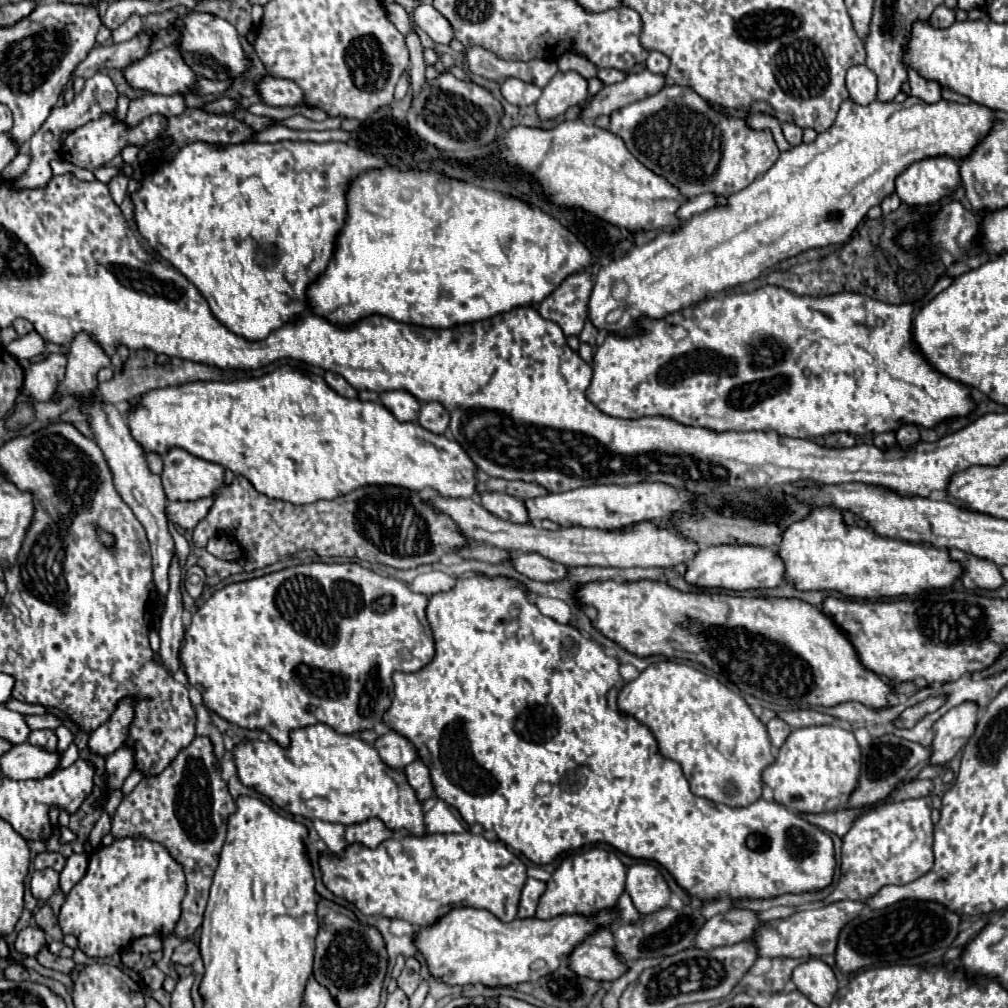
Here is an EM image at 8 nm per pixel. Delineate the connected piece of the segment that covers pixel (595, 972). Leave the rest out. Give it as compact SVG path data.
M605 929L572 951L570 969L596 981L616 981L628 971L628 963L614 949L613 932Z

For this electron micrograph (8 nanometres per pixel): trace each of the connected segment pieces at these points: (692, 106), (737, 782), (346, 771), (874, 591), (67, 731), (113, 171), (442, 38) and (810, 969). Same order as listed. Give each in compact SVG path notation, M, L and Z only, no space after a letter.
M678 85L664 87L654 95L616 109L610 115L610 131L626 143L628 151L642 165L674 183L686 197L696 197L706 191L714 191L718 195L738 193L756 177L764 175L780 155L770 131L752 131L744 125L744 119L730 119L722 113L716 113L700 95L696 95L688 87Z
M660 661L646 667L638 679L626 683L618 695L618 707L644 723L656 737L660 753L682 765L682 771L690 783L694 795L724 803L730 807L744 807L754 803L762 795L762 769L774 763L772 743L764 723L752 713L742 695L730 691L718 679L674 661Z
M312 725L312 727L292 731L288 749L282 749L274 741L248 741L248 743L236 745L232 753L234 753L234 763L238 767L240 781L246 787L252 787L254 791L270 797L272 803L276 803L280 809L292 815L330 821L330 823L342 823L342 825L380 819L394 833L410 833L416 837L426 835L422 801L416 797L416 791L410 787L410 783L406 783L404 771L390 769L380 759L376 747L362 741L356 735L338 735L328 725Z
M812 511L806 519L786 527L776 553L786 567L786 579L798 591L838 591L852 599L916 595L926 589L950 587L960 577L960 567L950 559L948 549L878 539L866 527L844 525L838 511Z
M64 725L54 729L54 731L58 735L58 747L62 747L62 751L66 751L66 747L74 741L74 731L70 727L64 727Z
M100 167L94 171L94 175L98 181L108 184L114 176L119 173L119 167Z
M420 3L414 9L414 23L422 31L426 31L430 35L430 39L436 43L448 45L452 39L450 23L446 23L446 19L442 19L442 15L438 15L438 11L430 3Z
M808 959L806 963L800 963L792 973L792 981L796 983L796 989L818 1007L828 1007L838 991L836 975L822 959Z

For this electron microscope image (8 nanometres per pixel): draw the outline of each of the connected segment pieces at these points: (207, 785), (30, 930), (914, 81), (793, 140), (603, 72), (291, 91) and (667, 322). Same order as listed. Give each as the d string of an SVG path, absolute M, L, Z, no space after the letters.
M196 735L194 741L184 747L162 773L144 777L132 793L122 799L114 813L110 833L116 839L146 837L162 843L170 855L182 863L188 893L182 901L182 917L174 931L180 939L188 939L202 923L208 889L218 867L218 855L226 837L226 819L230 813L234 813L234 801L214 757L214 745L204 735Z
M26 927L18 933L16 937L16 943L14 943L14 949L20 953L20 955L26 955L26 957L34 957L40 947L46 943L44 939L44 931L40 927Z
M908 71L908 83L910 83L910 95L918 97L926 103L938 103L940 101L940 87L938 83L930 83L922 79L916 71Z
M783 122L781 123L781 127L784 137L792 147L796 147L796 145L802 143L802 129L800 127L794 127L794 123L792 122Z
M600 69L598 71L598 77L602 79L604 85L610 85L610 83L618 83L618 81L624 81L626 79L626 71L620 71L620 69Z
M266 77L258 83L258 93L262 101L272 107L296 107L304 103L304 91L290 79Z
M950 276L941 277L916 305L888 305L858 293L822 299L800 297L770 285L752 293L706 299L702 307L658 321L644 321L642 335L608 335L592 359L594 377L588 399L610 417L640 419L658 415L718 433L778 431L800 439L826 437L838 431L864 435L870 419L934 427L944 419L968 415L976 407L962 383L938 373L928 363L912 335L913 310L927 304L953 281Z

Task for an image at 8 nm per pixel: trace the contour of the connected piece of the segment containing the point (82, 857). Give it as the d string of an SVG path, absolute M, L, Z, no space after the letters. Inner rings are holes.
M86 853L70 855L62 873L60 873L60 889L64 893L68 893L82 879L82 875L86 873L86 867L88 867L88 855Z

